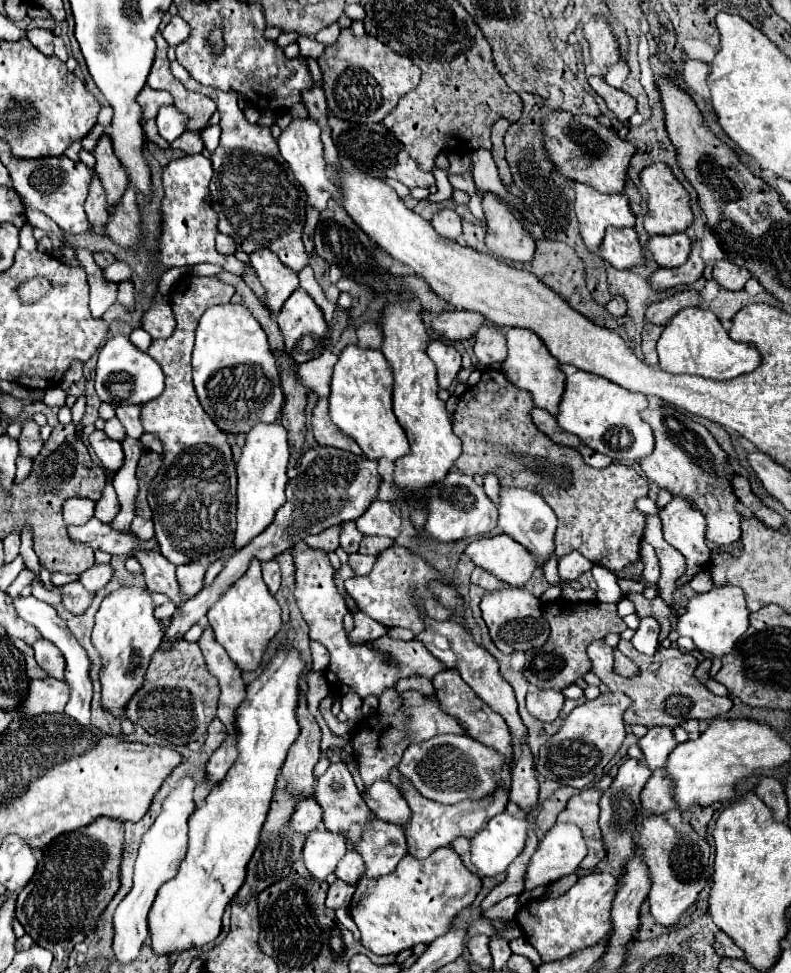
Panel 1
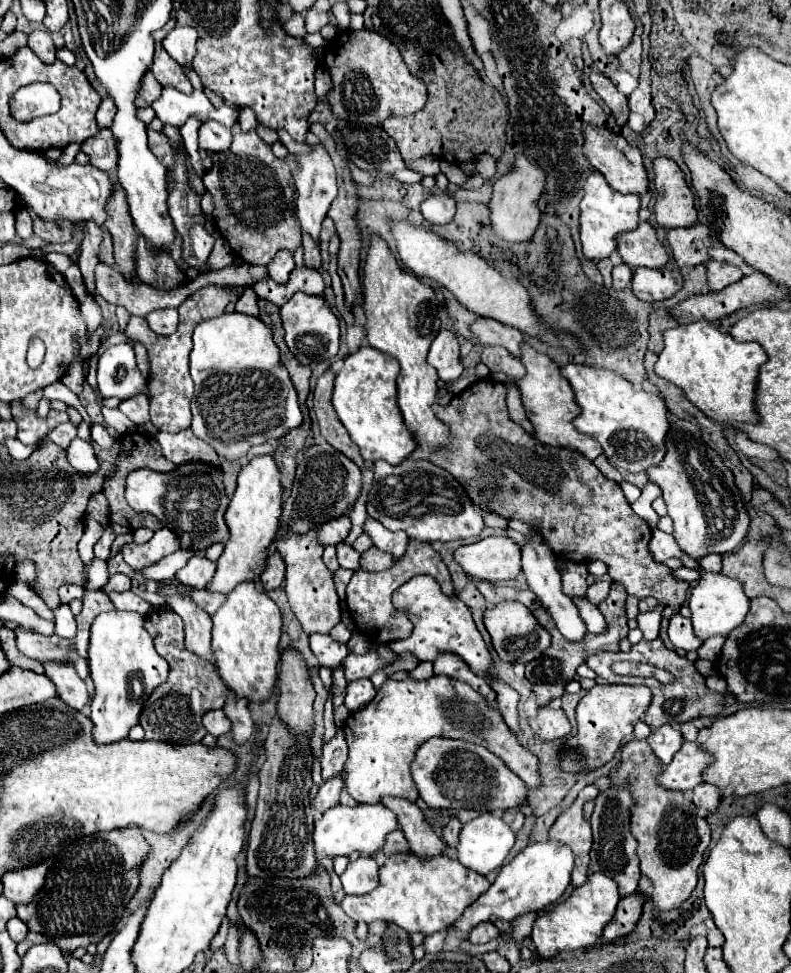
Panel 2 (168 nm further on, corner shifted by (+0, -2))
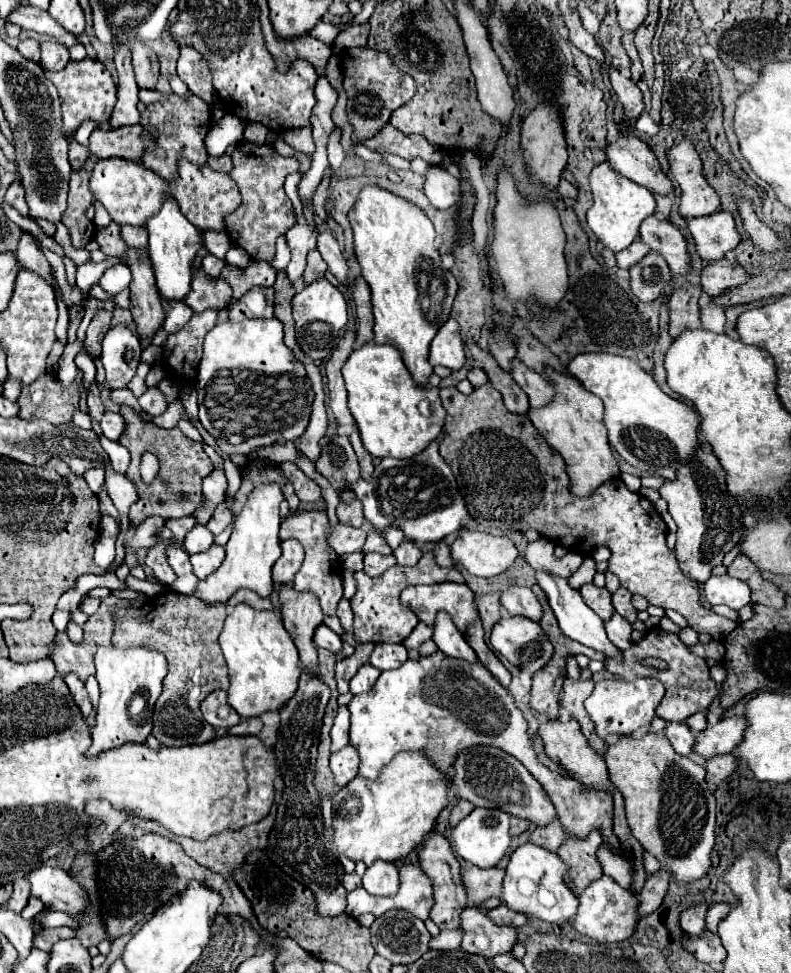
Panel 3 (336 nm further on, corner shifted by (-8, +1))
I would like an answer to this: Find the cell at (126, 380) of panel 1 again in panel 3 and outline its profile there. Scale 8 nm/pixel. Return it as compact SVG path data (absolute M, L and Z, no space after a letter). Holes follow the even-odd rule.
M112 326L102 342L102 364L106 370L106 390L126 388L140 364L140 342L124 326Z

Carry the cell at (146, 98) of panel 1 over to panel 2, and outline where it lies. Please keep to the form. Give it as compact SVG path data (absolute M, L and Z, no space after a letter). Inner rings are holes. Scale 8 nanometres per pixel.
M146 71L146 75L142 77L142 91L138 91L138 107L146 107L150 105L154 99L160 97L160 91L162 91L162 85L154 79L152 71Z

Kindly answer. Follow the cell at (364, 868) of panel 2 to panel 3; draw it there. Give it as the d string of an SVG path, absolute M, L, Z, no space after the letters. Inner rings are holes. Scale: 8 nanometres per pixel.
M378 860L370 868L366 868L362 886L374 896L392 896L394 892L398 892L398 868L392 862Z

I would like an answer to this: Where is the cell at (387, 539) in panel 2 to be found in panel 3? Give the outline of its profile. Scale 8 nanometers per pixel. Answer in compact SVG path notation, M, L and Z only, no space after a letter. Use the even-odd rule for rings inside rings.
M404 540L392 554L396 556L400 566L414 566L420 560L420 556L422 556L420 548L412 540Z

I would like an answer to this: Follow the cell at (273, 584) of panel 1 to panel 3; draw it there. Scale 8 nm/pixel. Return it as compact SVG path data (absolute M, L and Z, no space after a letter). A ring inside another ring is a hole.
M286 540L282 542L282 556L272 568L272 580L276 586L280 584L292 584L294 576L304 560L304 550L298 540Z

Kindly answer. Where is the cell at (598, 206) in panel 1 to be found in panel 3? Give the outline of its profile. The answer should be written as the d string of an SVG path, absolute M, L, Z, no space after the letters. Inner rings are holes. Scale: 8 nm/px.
M608 162L598 164L598 168L590 172L590 188L594 194L594 204L588 210L588 226L592 234L612 252L628 248L638 238L638 228L642 220L648 218L656 208L654 194L648 188L634 184L632 180L626 180L624 176L612 172Z

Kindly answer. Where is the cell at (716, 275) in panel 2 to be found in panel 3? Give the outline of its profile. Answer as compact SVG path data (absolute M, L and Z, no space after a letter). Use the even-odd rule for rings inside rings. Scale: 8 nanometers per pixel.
M722 258L718 262L708 264L702 270L702 290L708 292L712 298L722 296L726 288L740 286L748 280L748 274L738 262L730 262L728 258Z

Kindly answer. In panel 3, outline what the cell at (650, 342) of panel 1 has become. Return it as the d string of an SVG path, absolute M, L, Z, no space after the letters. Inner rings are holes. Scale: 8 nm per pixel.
M684 284L680 290L676 290L670 296L670 304L668 304L668 312L670 312L670 336L676 338L682 330L686 328L698 328L700 326L700 306L698 306L698 298L700 298L702 288L700 286L692 286L692 284Z

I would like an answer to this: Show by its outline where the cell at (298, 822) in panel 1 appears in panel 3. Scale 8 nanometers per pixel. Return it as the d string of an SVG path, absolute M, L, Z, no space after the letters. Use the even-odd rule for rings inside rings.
M348 744L342 752L336 752L336 754L330 756L330 768L332 768L332 774L334 774L334 784L336 784L334 792L338 792L350 780L356 778L356 774L358 774L358 754Z

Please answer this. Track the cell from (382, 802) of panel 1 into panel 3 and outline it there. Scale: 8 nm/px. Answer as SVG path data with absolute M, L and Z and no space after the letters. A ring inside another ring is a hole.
M432 830L430 836L426 836L418 858L420 858L422 870L430 876L430 880L434 884L434 902L436 904L430 912L430 918L434 920L434 924L440 930L460 928L460 912L466 908L466 892L462 888L462 882L460 882L460 864L458 864L456 856L452 854L450 842L444 836L440 836L436 830Z

